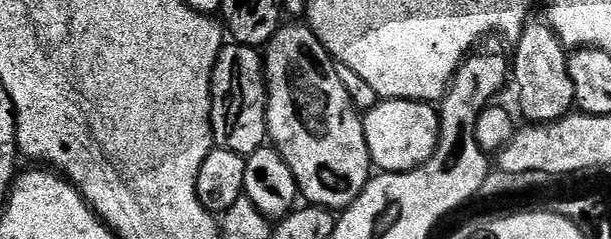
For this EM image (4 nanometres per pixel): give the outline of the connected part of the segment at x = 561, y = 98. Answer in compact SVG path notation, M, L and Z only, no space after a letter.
M530 18L525 24L525 30L521 33L521 38L516 40L517 52L511 55L511 75L517 79L517 95L521 98L521 111L526 115L530 124L554 123L565 118L575 107L575 85L569 76L569 55L564 43L559 36L553 32L544 18Z

